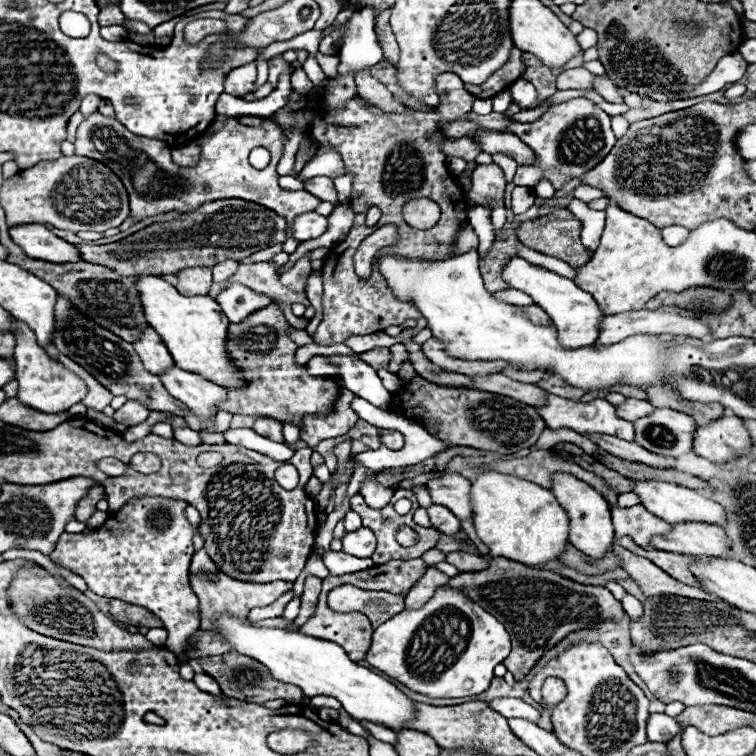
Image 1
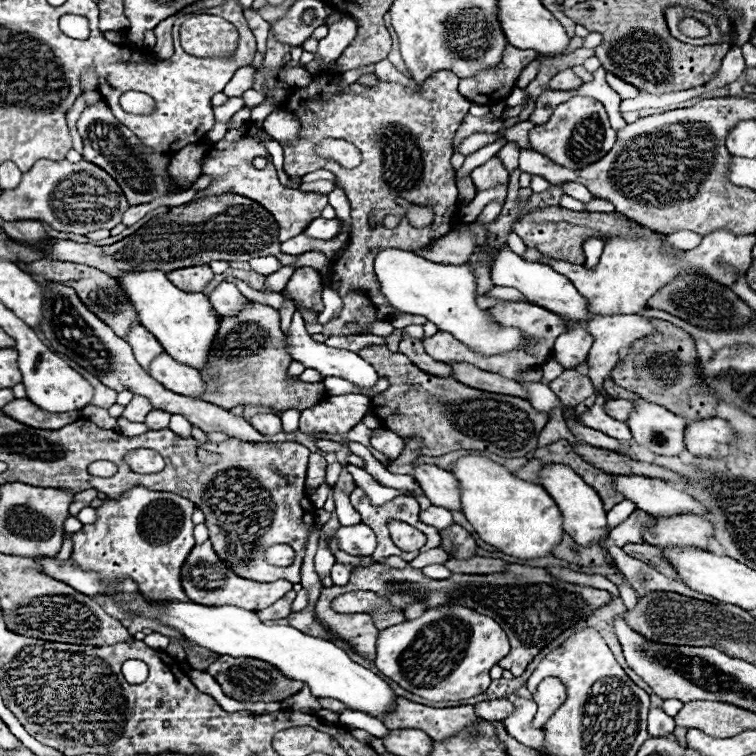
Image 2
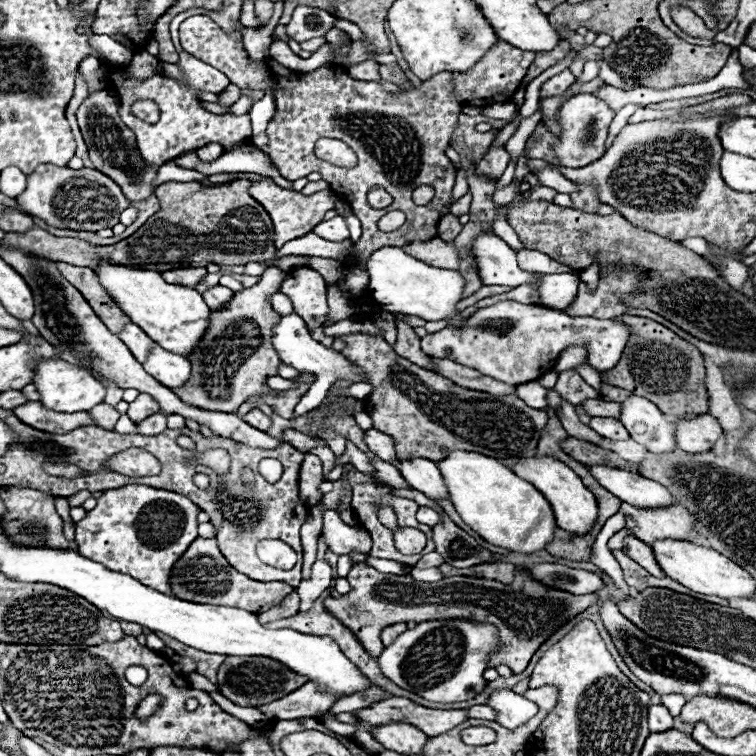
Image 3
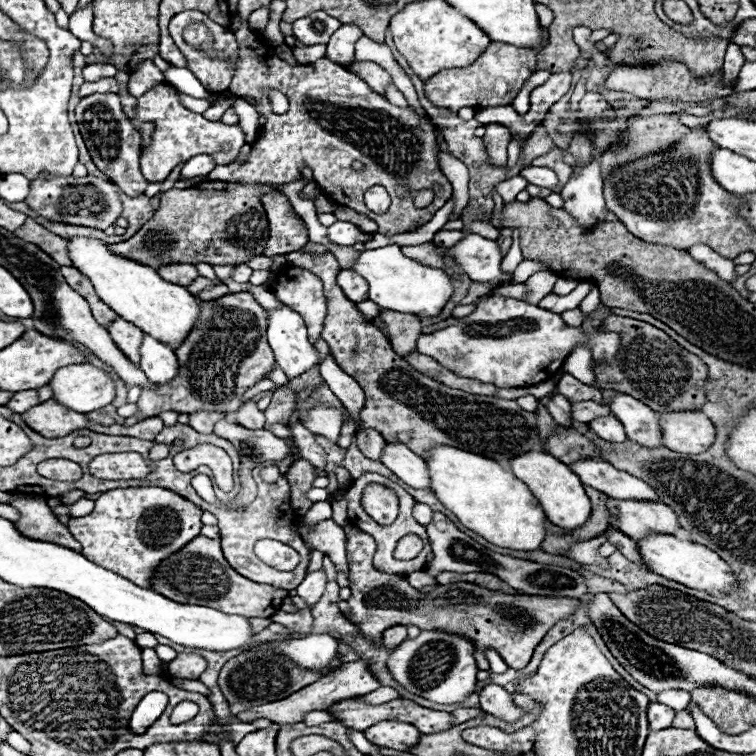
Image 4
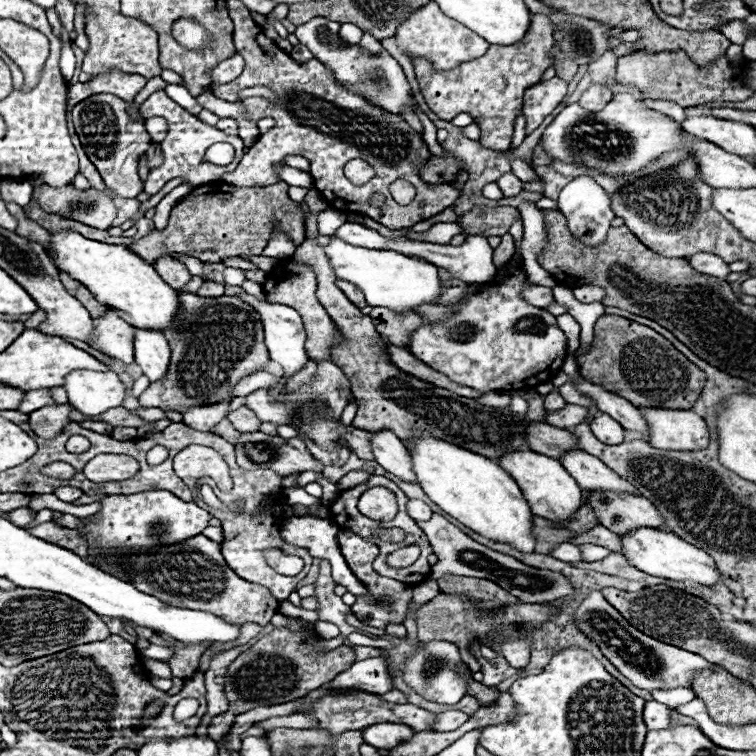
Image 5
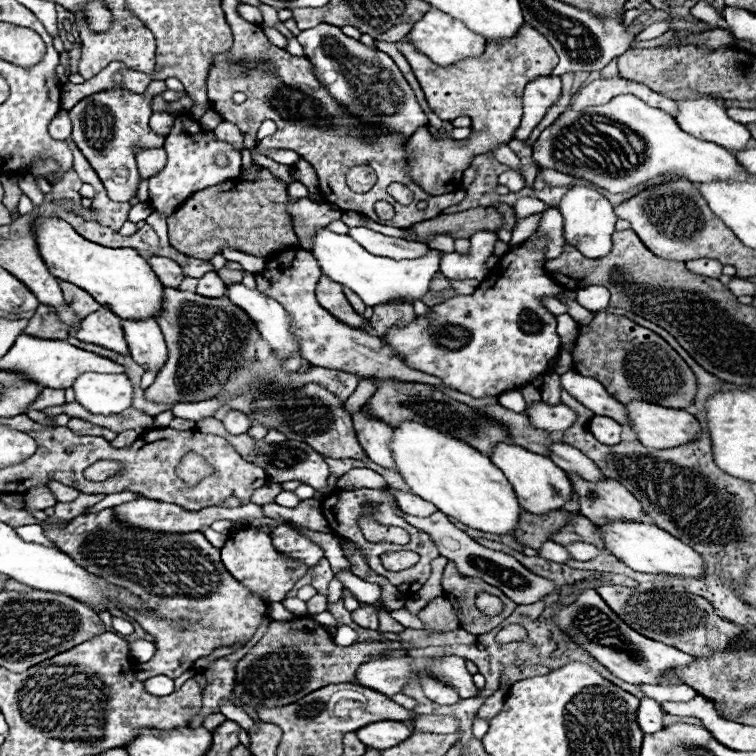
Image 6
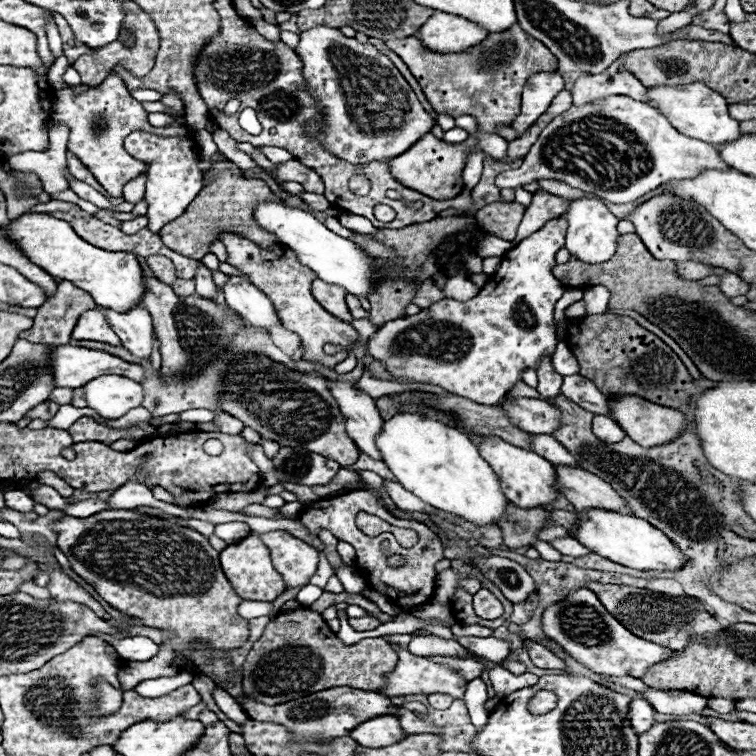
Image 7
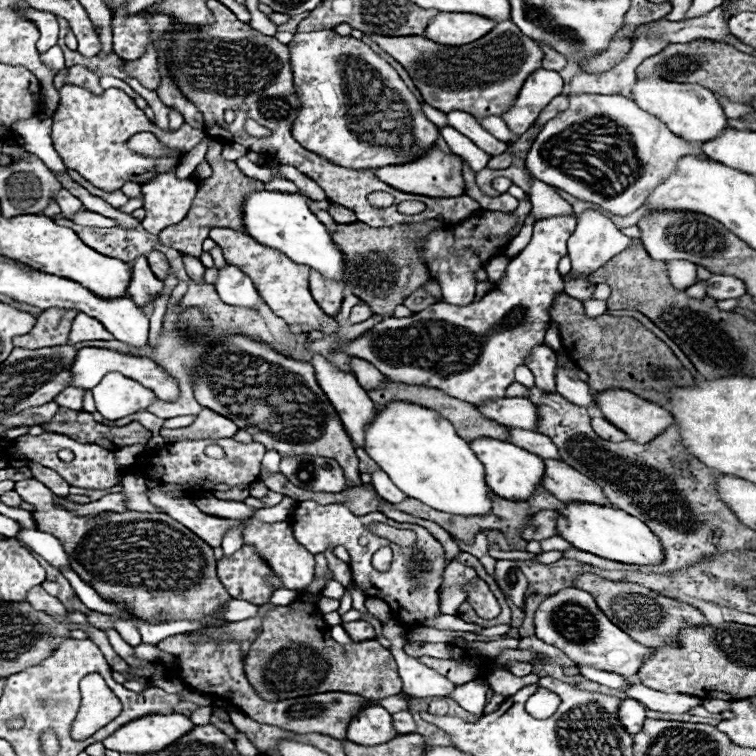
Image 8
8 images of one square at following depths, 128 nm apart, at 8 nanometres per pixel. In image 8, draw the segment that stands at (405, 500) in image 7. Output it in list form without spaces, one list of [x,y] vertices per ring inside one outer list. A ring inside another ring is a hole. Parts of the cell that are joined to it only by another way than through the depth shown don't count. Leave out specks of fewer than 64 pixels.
[[[382,470],[372,472],[372,486],[374,486],[374,490],[378,492],[378,496],[384,498],[386,502],[398,504],[398,502],[402,502],[402,500],[406,498],[406,494],[400,492],[400,490],[392,484],[392,480],[388,478],[388,474],[382,472]]]

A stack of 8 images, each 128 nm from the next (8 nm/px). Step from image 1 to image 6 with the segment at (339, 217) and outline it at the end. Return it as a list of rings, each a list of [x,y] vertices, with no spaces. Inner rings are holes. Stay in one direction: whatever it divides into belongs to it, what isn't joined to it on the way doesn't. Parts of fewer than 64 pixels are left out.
[[[164,288],[162,310],[156,316],[160,330],[168,346],[168,360],[160,368],[154,384],[146,390],[146,398],[162,404],[174,402],[202,402],[216,396],[222,390],[222,384],[228,380],[230,372],[244,364],[244,360],[254,358],[254,344],[260,338],[256,326],[248,314],[236,308],[228,298],[204,298],[192,292],[180,292],[174,288]],[[128,430],[117,434],[116,438],[110,443],[115,448],[123,448],[130,446],[136,439],[139,438],[139,434],[133,430]]]

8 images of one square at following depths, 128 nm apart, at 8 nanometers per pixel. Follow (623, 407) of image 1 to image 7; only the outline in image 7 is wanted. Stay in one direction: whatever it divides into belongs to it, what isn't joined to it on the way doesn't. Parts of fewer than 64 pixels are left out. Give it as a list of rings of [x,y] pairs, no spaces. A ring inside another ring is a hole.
[[[512,398],[500,404],[512,424],[528,434],[552,434],[552,428],[560,426],[560,412],[544,402],[532,398]]]

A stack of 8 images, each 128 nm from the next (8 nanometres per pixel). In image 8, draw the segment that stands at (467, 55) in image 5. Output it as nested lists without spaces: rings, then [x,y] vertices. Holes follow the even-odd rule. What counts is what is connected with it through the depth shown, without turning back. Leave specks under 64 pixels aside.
[[[440,12],[426,28],[424,36],[438,44],[446,46],[462,46],[486,36],[496,26],[494,20],[476,16],[476,14],[460,14],[460,12]]]

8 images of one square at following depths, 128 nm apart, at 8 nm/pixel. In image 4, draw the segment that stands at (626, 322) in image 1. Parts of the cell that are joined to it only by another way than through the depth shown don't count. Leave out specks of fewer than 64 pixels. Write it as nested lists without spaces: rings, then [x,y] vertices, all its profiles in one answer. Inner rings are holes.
[[[482,296],[472,314],[464,316],[456,326],[422,334],[416,348],[460,378],[480,380],[482,384],[494,384],[498,388],[524,388],[550,380],[576,344],[586,344],[594,360],[608,362],[618,352],[620,336],[594,328],[592,338],[586,338],[582,328],[568,328],[560,314],[508,296]],[[502,322],[504,330],[500,330]]]

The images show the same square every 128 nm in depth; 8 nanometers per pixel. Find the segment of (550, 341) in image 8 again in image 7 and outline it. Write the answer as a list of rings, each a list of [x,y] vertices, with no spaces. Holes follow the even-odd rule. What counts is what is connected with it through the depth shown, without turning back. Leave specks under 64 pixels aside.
[[[568,288],[568,290],[564,292],[564,296],[556,302],[556,312],[554,312],[554,324],[556,324],[556,330],[558,330],[560,322],[566,318],[566,316],[564,316],[564,310],[566,310],[570,304],[582,300],[582,294],[584,294],[584,290],[580,290],[580,288]]]

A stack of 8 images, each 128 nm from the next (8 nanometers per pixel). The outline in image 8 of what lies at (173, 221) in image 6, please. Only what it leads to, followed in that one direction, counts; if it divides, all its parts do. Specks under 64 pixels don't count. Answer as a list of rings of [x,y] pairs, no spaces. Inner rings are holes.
[[[210,140],[206,160],[210,162],[214,174],[210,178],[202,180],[198,194],[192,200],[192,208],[190,208],[188,216],[180,224],[168,226],[160,232],[160,242],[170,246],[170,248],[176,248],[182,254],[190,254],[190,256],[198,258],[202,254],[202,242],[208,238],[208,232],[214,226],[234,228],[234,230],[246,232],[244,224],[242,224],[242,202],[248,194],[264,190],[264,184],[260,180],[244,176],[234,162],[220,162],[220,152],[222,152],[222,144],[216,142],[216,140]]]

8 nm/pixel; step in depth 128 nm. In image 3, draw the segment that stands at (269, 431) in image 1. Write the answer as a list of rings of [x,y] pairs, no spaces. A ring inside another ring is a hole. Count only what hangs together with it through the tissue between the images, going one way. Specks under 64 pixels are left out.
[[[250,410],[246,416],[242,416],[242,420],[244,422],[248,422],[248,424],[252,424],[254,428],[260,428],[260,430],[268,430],[270,428],[270,416],[266,416],[264,412],[260,412],[260,410]]]

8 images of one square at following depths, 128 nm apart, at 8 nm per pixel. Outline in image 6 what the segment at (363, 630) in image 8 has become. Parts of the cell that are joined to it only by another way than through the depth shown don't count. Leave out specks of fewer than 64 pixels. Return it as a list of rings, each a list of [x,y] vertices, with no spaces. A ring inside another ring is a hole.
[[[360,606],[358,610],[352,612],[352,620],[368,630],[378,630],[378,614],[376,610],[380,610],[378,606]]]

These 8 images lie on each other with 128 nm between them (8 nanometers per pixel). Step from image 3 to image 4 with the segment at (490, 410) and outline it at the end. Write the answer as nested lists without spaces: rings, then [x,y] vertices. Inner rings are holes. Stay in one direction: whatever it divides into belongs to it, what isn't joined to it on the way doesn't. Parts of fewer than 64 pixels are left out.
[[[300,250],[286,254],[286,258],[290,264],[302,266],[316,274],[324,284],[328,316],[322,338],[328,344],[336,364],[352,376],[366,394],[366,404],[360,410],[360,428],[374,428],[386,440],[398,440],[422,458],[428,458],[428,450],[432,446],[446,444],[506,462],[530,452],[538,444],[536,414],[518,408],[516,400],[500,400],[496,396],[476,396],[452,390],[422,376],[404,358],[400,358],[380,328],[376,328],[372,320],[368,320],[336,284],[336,276],[342,268],[332,252],[312,254]]]

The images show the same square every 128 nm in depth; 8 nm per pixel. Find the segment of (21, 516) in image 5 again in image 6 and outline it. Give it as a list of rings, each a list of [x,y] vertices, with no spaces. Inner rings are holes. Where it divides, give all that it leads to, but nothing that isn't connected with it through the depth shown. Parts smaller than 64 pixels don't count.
[[[48,486],[32,488],[32,490],[26,492],[26,508],[28,508],[28,512],[52,508],[52,506],[56,506],[56,502],[58,502],[58,500],[54,498],[54,494],[50,492]]]

